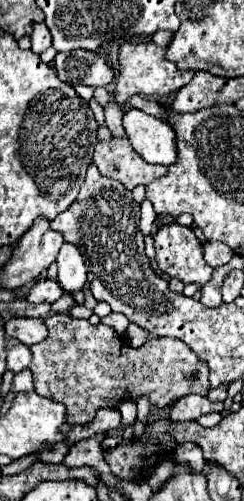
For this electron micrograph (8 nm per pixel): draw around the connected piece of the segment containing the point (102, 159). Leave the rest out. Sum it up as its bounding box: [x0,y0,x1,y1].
[93,138,167,190]

